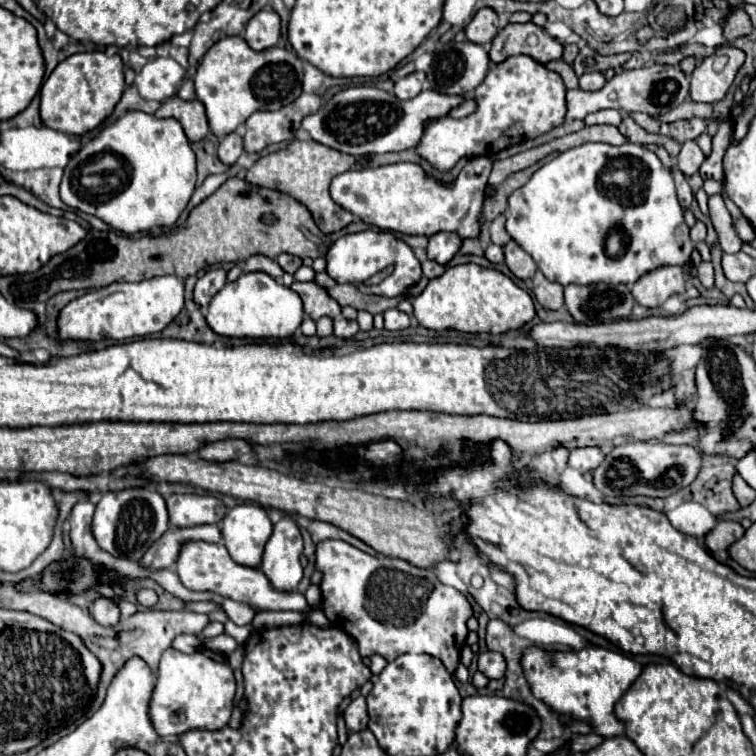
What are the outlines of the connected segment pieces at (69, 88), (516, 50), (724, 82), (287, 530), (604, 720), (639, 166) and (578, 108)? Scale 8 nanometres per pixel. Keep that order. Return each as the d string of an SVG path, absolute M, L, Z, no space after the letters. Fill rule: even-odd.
M103 51L75 53L55 67L49 79L43 83L41 97L41 119L47 127L63 131L67 135L83 135L101 125L111 115L125 89L123 61L119 55L105 55Z
M507 23L491 41L489 57L493 63L501 63L513 55L531 55L539 63L549 63L553 59L561 59L563 45L545 33L543 27L529 23Z
M727 43L719 45L713 55L701 59L691 75L691 99L703 103L717 103L725 97L727 89L731 87L739 67L745 61L745 53L737 47ZM715 57L727 57L727 63L721 71L715 71L713 61Z
M283 513L283 517L273 525L273 533L265 545L261 569L273 583L273 587L281 591L291 591L303 577L303 567L299 557L303 553L303 539L297 527L297 521L291 513Z
M587 645L573 651L547 651L541 647L527 647L521 655L523 675L531 687L531 693L547 703L559 715L585 721L593 733L609 739L623 735L623 723L615 717L615 703L623 697L627 687L639 677L641 665L629 655L609 651L603 647Z
M585 143L545 163L539 171L533 173L527 185L517 189L509 197L507 233L517 241L517 245L523 251L527 251L533 257L533 261L549 281L557 281L561 285L635 283L641 275L657 267L687 265L695 249L695 243L689 237L689 227L685 225L683 219L681 205L677 201L669 169L663 167L663 163L655 153L635 143L625 143L621 147L607 143ZM623 169L633 169L637 173L637 177L627 187L621 187L613 181L615 173L621 173ZM613 225L621 225L629 235L627 251L617 261L607 257L605 253L605 239Z
M651 65L641 69L631 69L615 75L611 81L605 83L599 91L583 91L573 89L567 91L567 121L569 119L583 119L587 113L595 113L601 109L621 109L627 113L643 111L649 115L665 115L667 111L675 109L689 93L689 81L681 67L675 65Z

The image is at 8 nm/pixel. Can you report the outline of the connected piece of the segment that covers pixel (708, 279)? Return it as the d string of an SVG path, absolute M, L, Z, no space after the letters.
M701 261L697 271L699 271L699 281L705 287L713 287L713 265L711 265L711 261Z

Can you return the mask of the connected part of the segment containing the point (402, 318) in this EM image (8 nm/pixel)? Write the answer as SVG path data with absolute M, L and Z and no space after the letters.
M387 309L383 313L383 319L385 319L385 329L389 329L389 331L397 331L397 329L409 327L409 315L399 311L399 309Z

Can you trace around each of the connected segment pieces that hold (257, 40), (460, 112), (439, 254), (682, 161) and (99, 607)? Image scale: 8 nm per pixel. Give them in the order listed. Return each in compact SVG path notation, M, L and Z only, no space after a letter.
M261 9L255 13L243 31L243 39L249 43L251 49L263 51L277 45L281 35L281 21L273 9Z
M467 97L467 99L465 99L461 105L453 107L453 109L449 111L449 115L451 115L451 117L455 117L455 119L461 119L461 117L467 117L467 115L471 115L471 111L475 111L475 101Z
M435 233L429 237L427 255L429 255L429 259L433 259L437 263L447 265L461 249L461 243L463 241L455 233Z
M685 141L681 145L681 153L677 157L677 167L685 173L685 175L693 175L699 171L701 163L705 161L703 151L699 149L699 145L695 141Z
M99 597L91 605L91 615L103 627L115 627L119 623L119 607L105 597Z

